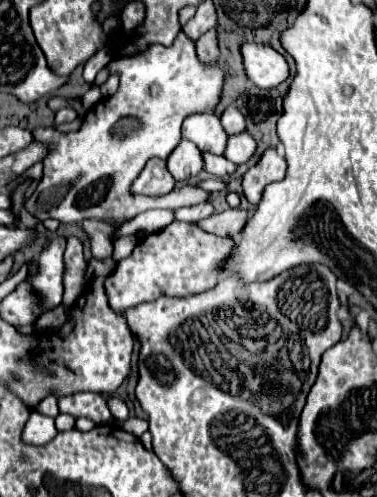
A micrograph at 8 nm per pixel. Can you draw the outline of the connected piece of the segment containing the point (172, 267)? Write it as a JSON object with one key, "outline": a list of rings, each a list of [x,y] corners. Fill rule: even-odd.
{"outline":[[[173,222],[157,234],[149,234],[137,242],[131,256],[123,258],[115,272],[105,278],[105,292],[109,306],[123,312],[141,302],[151,302],[161,296],[187,298],[217,286],[223,276],[225,264],[231,258],[235,242],[205,232],[197,224]]]}

